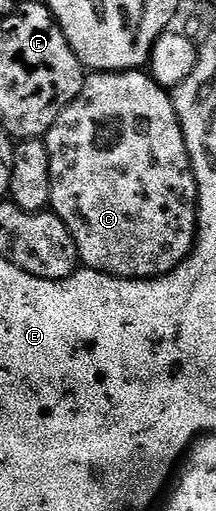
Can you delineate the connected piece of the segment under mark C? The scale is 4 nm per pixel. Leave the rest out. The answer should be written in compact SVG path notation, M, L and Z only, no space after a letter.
M148 71L93 72L86 79L81 93L61 111L43 139L47 146L47 158L51 158L49 208L61 219L63 226L71 230L71 238L75 238L78 261L84 267L106 272L108 276L120 276L123 280L152 280L154 276L167 275L185 261L193 248L194 240L197 239L197 183L172 95L158 85Z

